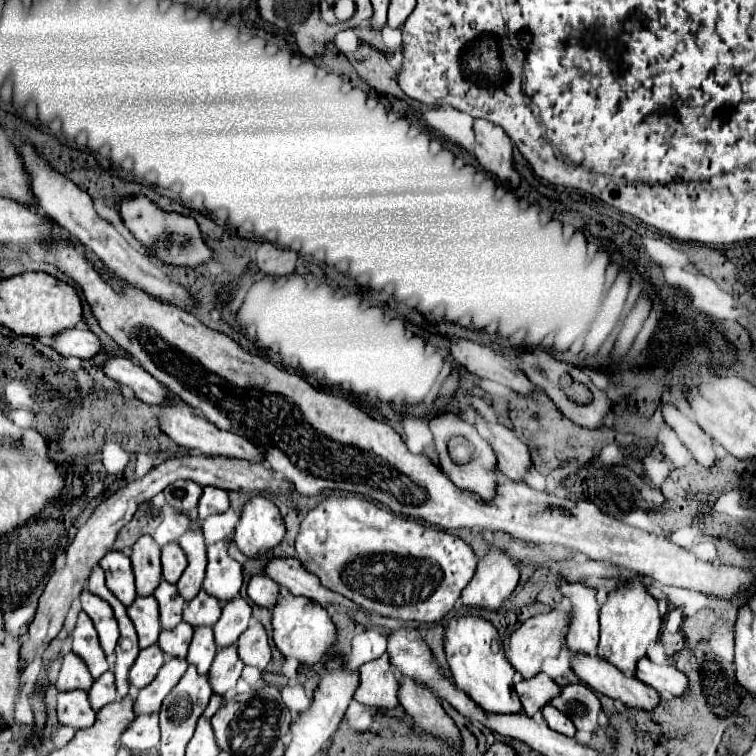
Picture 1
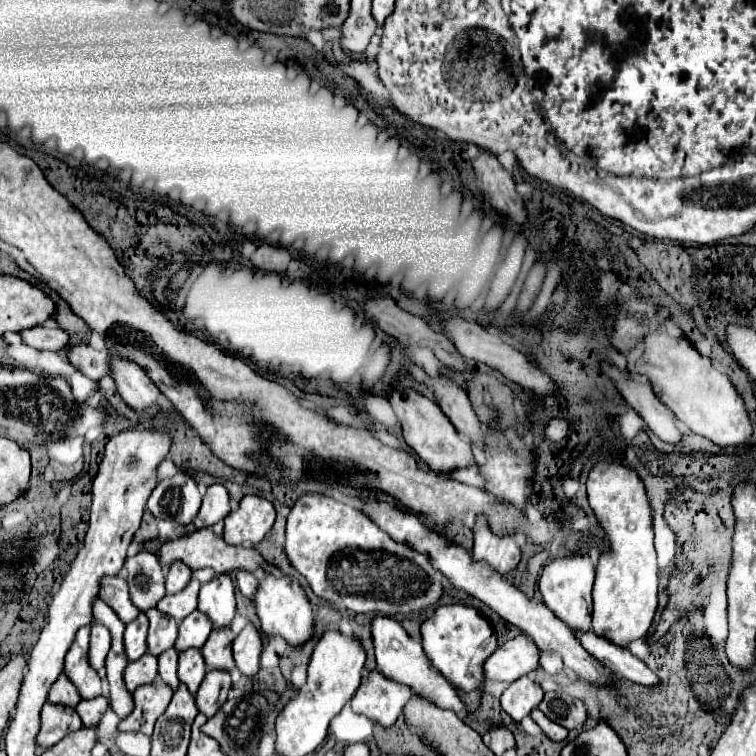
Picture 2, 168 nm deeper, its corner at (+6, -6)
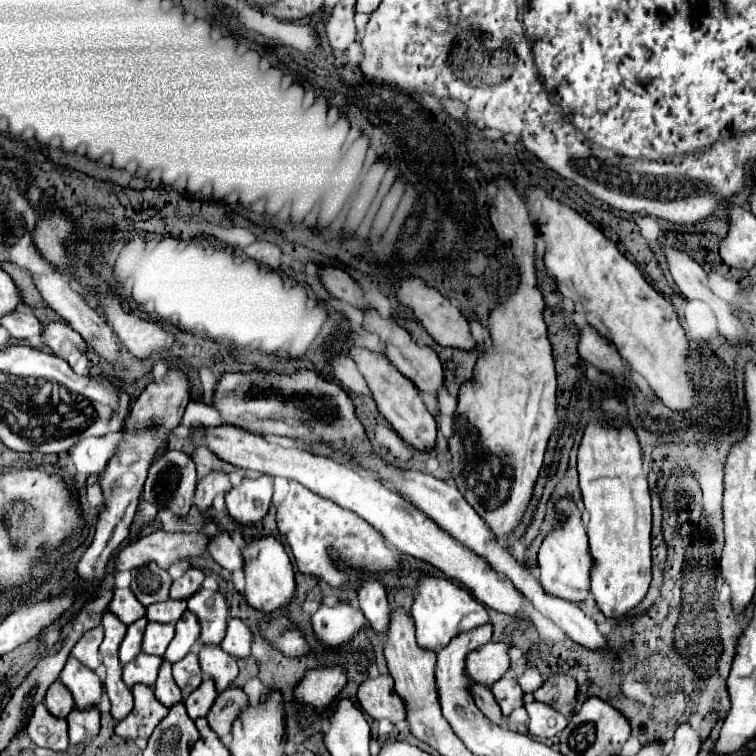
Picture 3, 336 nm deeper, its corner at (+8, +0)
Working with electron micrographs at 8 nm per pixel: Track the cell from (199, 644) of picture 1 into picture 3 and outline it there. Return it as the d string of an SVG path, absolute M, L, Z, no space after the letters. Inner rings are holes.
M194 652L186 654L180 662L172 664L172 676L184 696L194 692L202 682L202 672L198 664L198 656Z

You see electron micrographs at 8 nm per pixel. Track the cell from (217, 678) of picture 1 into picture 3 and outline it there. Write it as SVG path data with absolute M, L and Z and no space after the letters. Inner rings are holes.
M204 680L200 684L200 688L196 688L186 700L186 710L188 710L188 716L192 720L196 718L202 718L208 714L210 706L214 704L214 698L216 698L216 688L214 688L214 682L212 680Z

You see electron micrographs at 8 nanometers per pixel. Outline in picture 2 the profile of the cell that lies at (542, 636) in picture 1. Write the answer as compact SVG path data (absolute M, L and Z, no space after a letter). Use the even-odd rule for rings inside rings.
M520 634L496 648L496 652L484 662L484 676L488 680L514 682L534 672L538 664L540 652L534 646L534 640L530 640L526 634Z

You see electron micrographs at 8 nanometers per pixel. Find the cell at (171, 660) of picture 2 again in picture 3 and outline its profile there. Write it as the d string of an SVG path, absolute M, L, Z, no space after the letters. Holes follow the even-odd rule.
M164 660L162 668L160 668L160 674L158 674L158 680L156 680L156 686L154 686L154 694L156 698L166 706L166 708L172 708L172 704L178 704L182 702L182 692L180 688L176 686L174 678L172 678L172 670L170 670L170 662Z

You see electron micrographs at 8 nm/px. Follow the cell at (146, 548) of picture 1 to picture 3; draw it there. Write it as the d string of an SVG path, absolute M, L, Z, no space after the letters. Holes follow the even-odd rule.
M148 564L144 568L132 570L132 592L142 606L168 600L170 586L172 586L170 574L158 568L156 564Z

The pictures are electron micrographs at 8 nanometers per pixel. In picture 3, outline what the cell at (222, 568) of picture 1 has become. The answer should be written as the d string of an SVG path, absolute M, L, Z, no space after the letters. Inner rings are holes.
M200 590L188 600L188 610L196 614L200 622L200 642L218 646L226 634L228 604L220 592Z

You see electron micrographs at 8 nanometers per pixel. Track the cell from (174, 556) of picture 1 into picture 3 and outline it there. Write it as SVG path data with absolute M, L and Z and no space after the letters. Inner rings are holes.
M188 568L182 578L174 580L174 584L170 588L170 598L172 600L188 600L202 588L202 582L204 582L204 572L196 570L196 568Z

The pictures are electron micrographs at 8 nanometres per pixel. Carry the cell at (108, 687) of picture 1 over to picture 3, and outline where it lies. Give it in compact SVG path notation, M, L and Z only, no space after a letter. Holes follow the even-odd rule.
M76 708L68 714L68 734L70 744L84 744L98 736L100 730L100 712L98 708L90 708L84 712L78 712Z

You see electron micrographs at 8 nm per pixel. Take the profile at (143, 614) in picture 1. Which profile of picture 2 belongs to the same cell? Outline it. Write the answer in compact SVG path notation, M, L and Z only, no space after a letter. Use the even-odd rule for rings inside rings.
M144 612L138 614L136 620L126 624L124 632L124 644L126 644L126 656L128 660L138 660L146 654L146 632L148 632L148 618Z

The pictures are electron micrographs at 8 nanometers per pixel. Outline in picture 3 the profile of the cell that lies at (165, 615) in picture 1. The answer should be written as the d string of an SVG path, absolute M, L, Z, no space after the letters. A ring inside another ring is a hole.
M148 622L146 632L144 632L144 640L142 640L142 650L146 654L164 656L172 638L174 638L174 624Z

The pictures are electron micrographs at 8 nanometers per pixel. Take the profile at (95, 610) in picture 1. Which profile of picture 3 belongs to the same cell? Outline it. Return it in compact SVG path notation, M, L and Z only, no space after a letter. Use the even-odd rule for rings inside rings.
M102 628L90 630L88 634L84 634L84 636L74 644L74 648L72 648L72 652L70 652L70 658L76 658L78 662L82 662L84 666L88 666L90 670L96 670L96 666L100 664L98 648L100 648L102 638L104 638Z

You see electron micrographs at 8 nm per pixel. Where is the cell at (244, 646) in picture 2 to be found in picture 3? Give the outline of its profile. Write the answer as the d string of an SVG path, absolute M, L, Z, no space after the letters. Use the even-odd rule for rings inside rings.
M230 618L226 628L226 638L222 640L222 650L234 658L248 658L252 644L252 632L240 618Z

